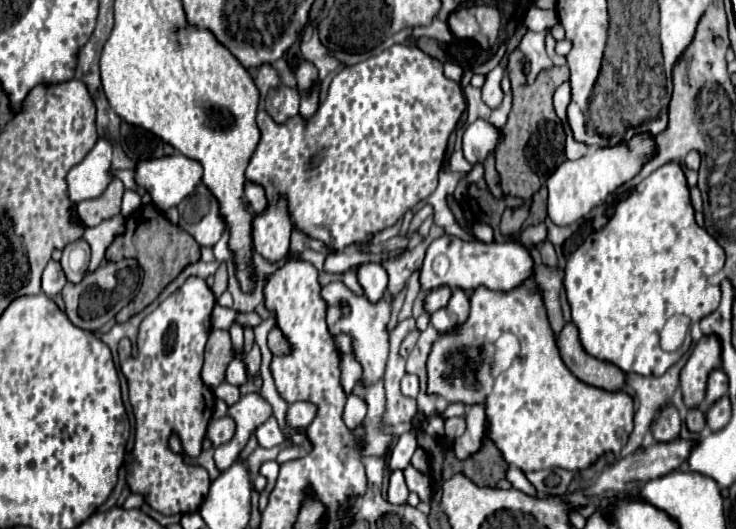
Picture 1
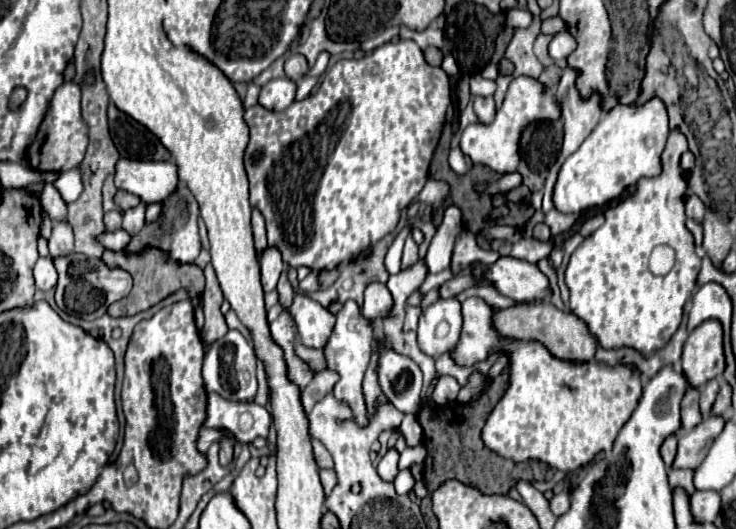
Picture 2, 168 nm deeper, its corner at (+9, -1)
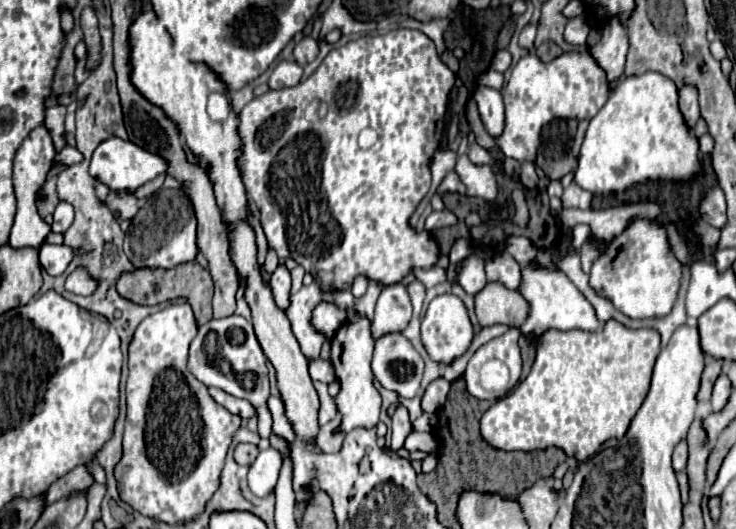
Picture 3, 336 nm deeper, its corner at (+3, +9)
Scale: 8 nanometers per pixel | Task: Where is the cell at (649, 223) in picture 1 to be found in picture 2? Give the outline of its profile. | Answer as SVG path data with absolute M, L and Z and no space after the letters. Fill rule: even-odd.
M671 132L661 154L661 174L641 178L635 194L607 208L603 226L587 236L571 254L565 270L565 284L571 294L569 308L587 324L605 350L633 348L643 358L653 356L671 342L681 324L683 308L693 296L701 256L697 254L693 234L685 226L683 196L687 182L679 168L679 158L685 150L685 136ZM659 244L675 250L675 266L667 276L655 276L649 270L649 256Z

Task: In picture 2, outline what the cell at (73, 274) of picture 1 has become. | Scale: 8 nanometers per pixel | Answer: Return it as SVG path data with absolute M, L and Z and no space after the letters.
M55 222L53 224L53 234L49 238L49 252L51 258L59 258L59 256L69 256L73 252L73 232L71 226L67 222Z

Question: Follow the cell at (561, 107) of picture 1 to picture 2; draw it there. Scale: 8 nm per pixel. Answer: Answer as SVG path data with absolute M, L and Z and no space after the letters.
M571 68L563 70L563 78L553 90L553 96L561 108L561 120L565 124L563 148L559 154L559 162L561 162L585 142L585 138L597 126L603 110L599 108L597 96L589 100L579 98L579 92L575 88L575 72Z

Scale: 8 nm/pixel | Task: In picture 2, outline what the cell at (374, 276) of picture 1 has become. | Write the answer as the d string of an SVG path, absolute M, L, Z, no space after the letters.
M371 282L363 296L363 308L361 308L363 316L375 320L375 318L383 318L389 310L391 310L391 294L387 286L381 282Z

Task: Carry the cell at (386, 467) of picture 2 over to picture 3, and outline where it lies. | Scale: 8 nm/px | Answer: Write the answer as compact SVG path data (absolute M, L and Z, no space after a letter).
M397 404L395 414L391 416L393 420L393 436L391 436L391 450L399 450L403 446L403 440L407 438L407 434L411 432L411 420L409 420L409 412L403 404Z

